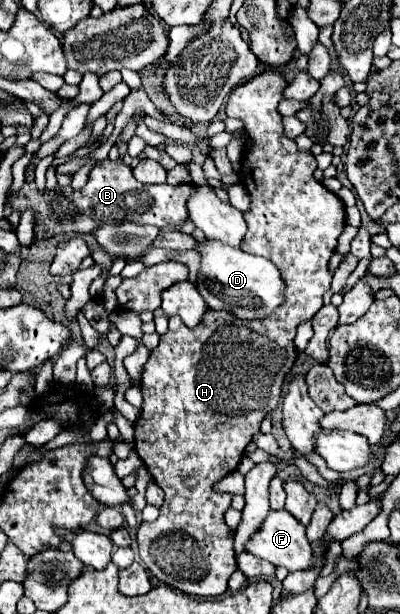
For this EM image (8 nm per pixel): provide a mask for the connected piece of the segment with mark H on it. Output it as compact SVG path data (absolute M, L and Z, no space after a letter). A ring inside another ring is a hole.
M267 69L239 85L229 95L225 107L227 117L241 119L245 125L245 149L239 175L251 197L251 207L243 213L247 233L241 249L261 255L277 265L285 281L283 305L279 305L271 317L251 321L239 319L233 313L209 309L195 329L183 325L179 317L169 317L169 331L161 337L157 349L151 351L141 373L143 407L135 421L135 451L153 481L163 489L165 503L153 523L141 523L137 529L139 557L159 581L187 595L215 597L225 593L227 581L237 569L233 535L223 519L233 495L217 493L213 485L237 469L251 437L259 433L259 423L277 407L285 375L291 371L297 357L293 343L297 325L313 319L313 315L323 307L323 293L331 287L333 277L329 271L329 259L335 253L337 239L345 227L343 201L313 177L313 171L317 169L315 157L309 151L299 149L295 139L289 139L283 131L283 117L277 111L277 105L283 99L285 85L287 77L281 69Z

